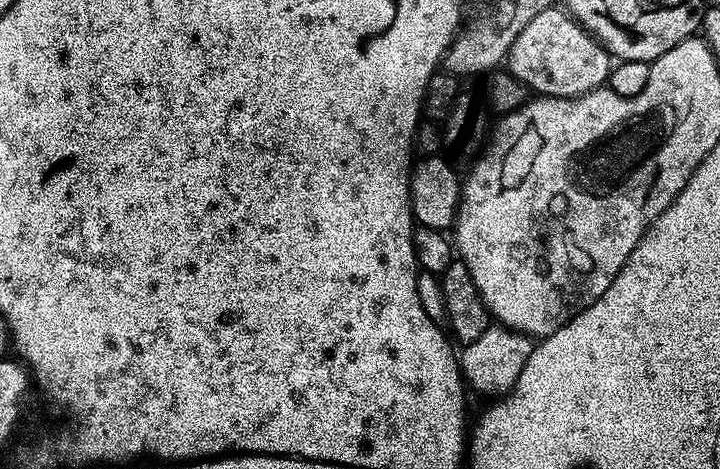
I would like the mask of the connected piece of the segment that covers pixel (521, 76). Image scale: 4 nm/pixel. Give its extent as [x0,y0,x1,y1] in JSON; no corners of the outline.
[507,6,614,98]

